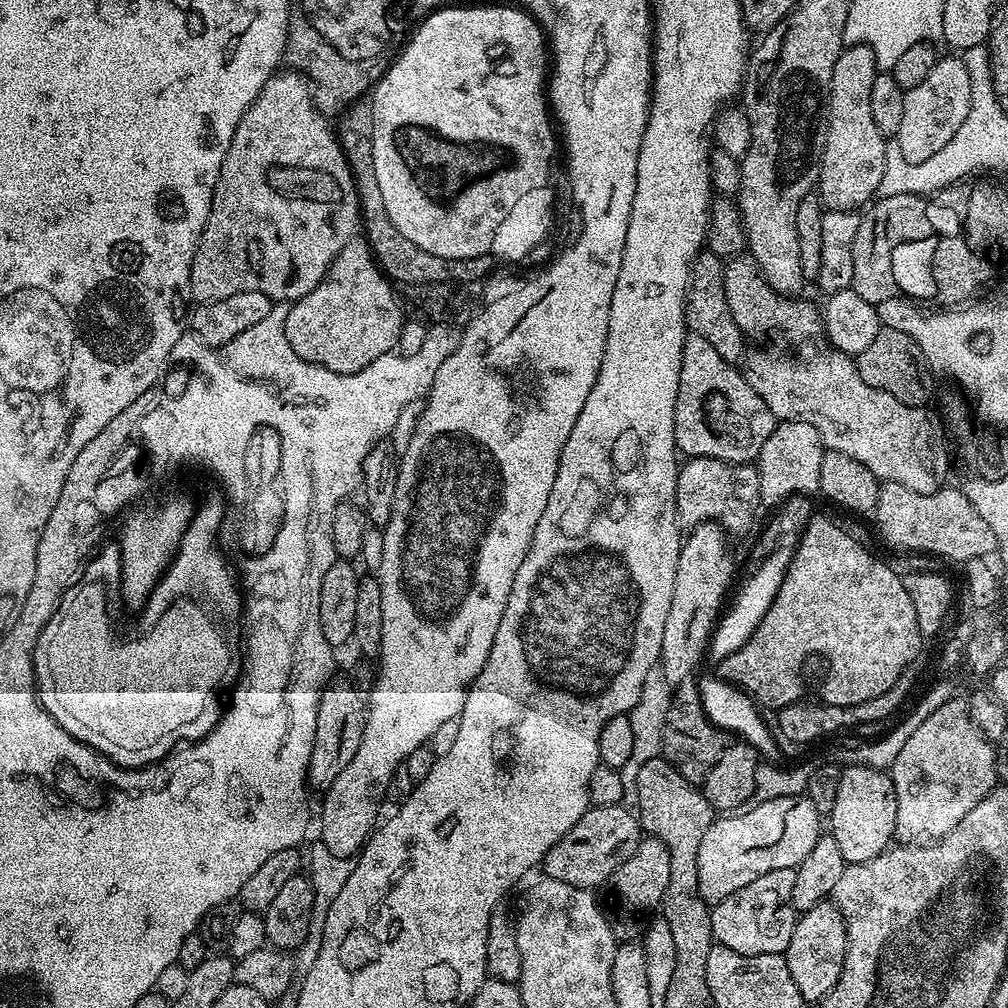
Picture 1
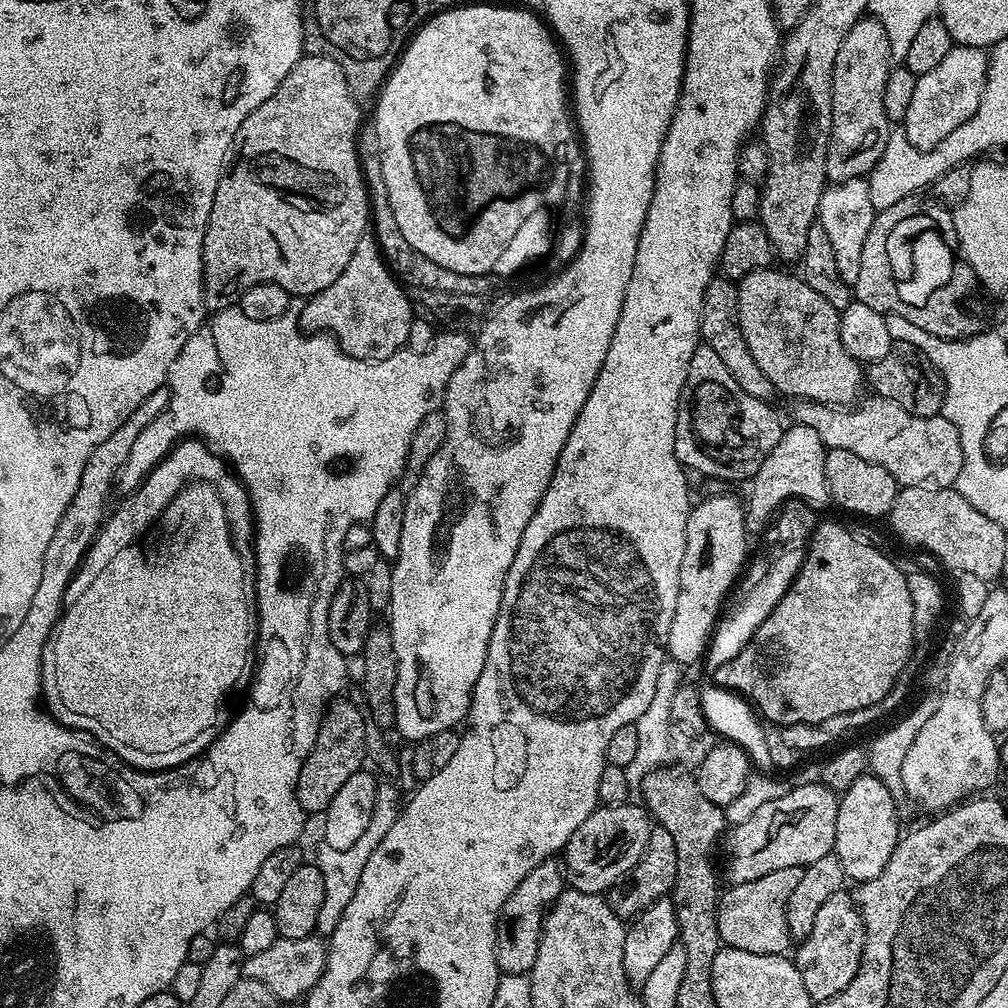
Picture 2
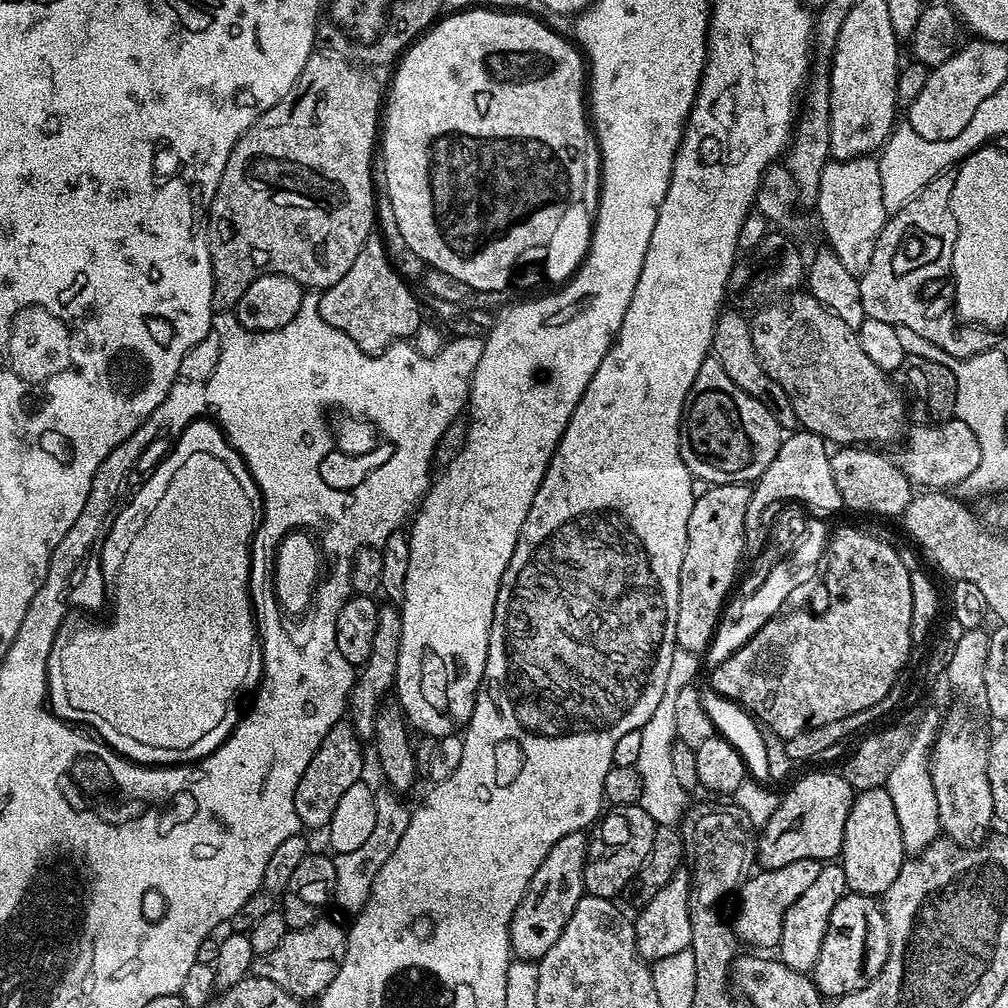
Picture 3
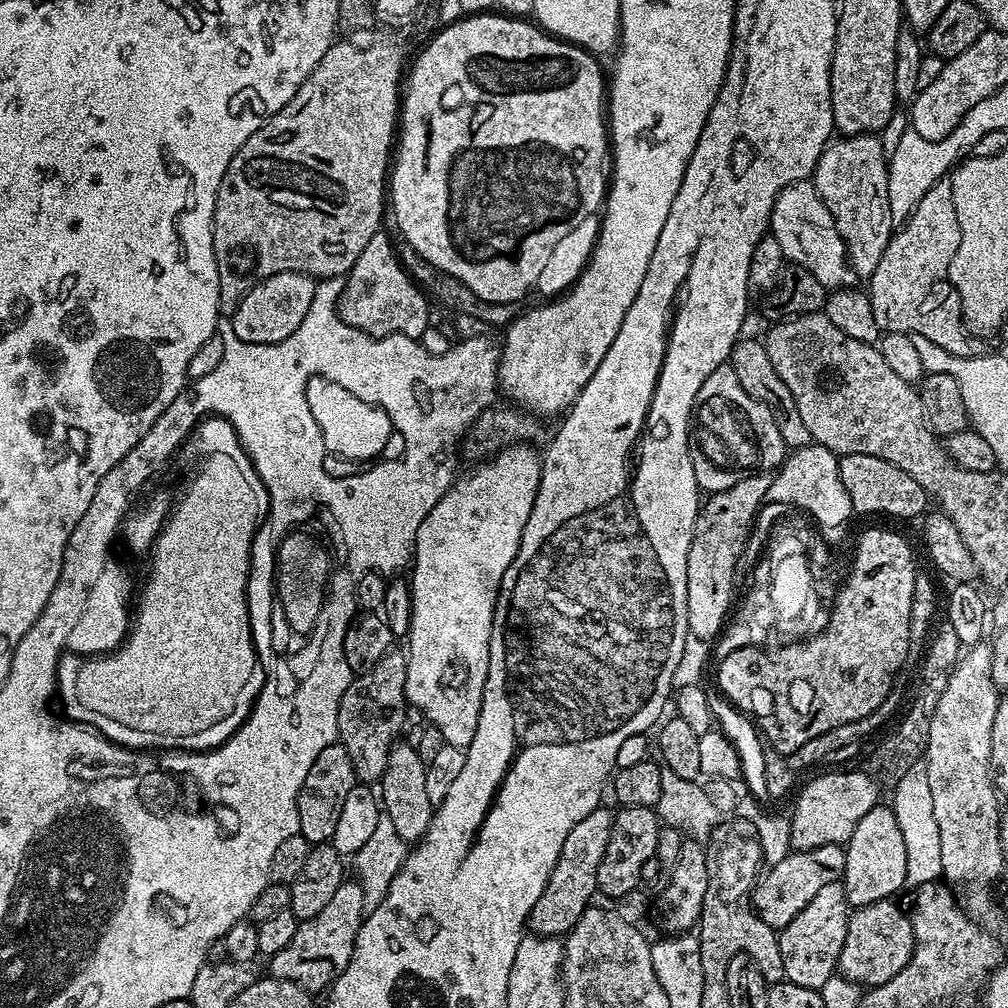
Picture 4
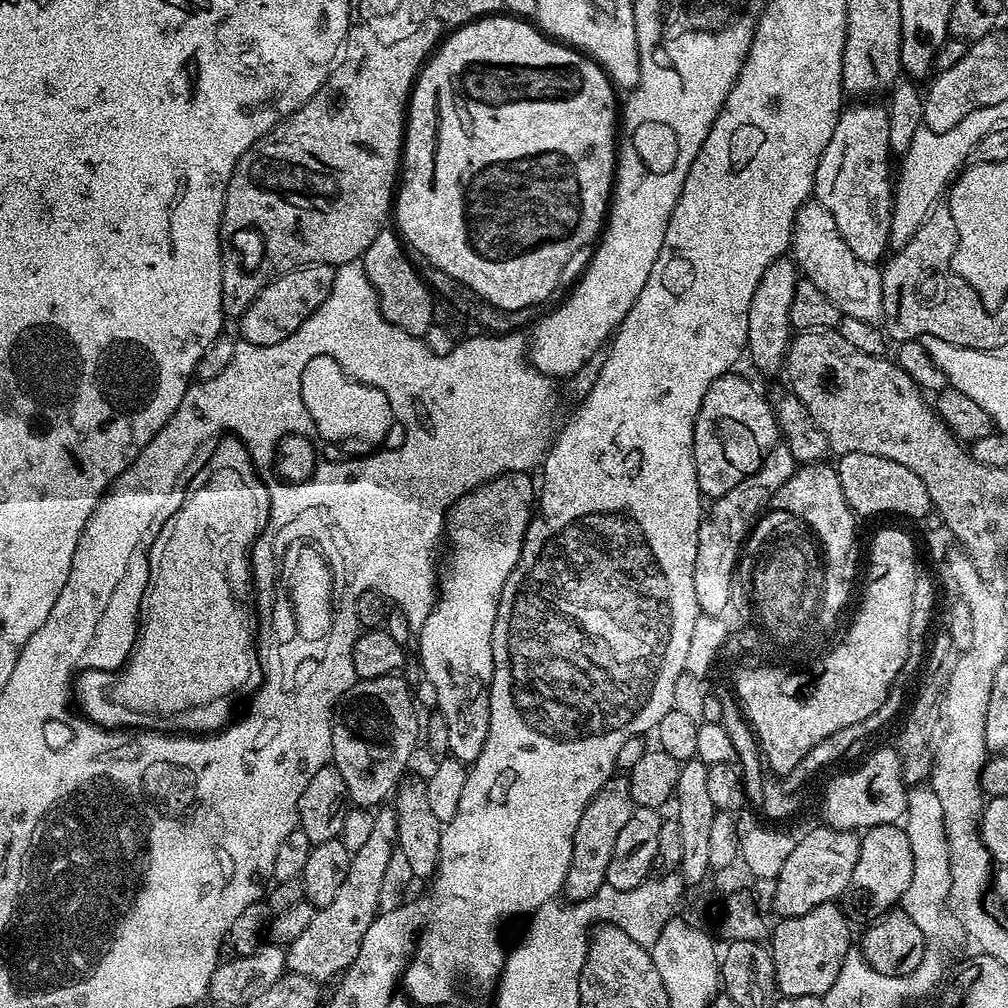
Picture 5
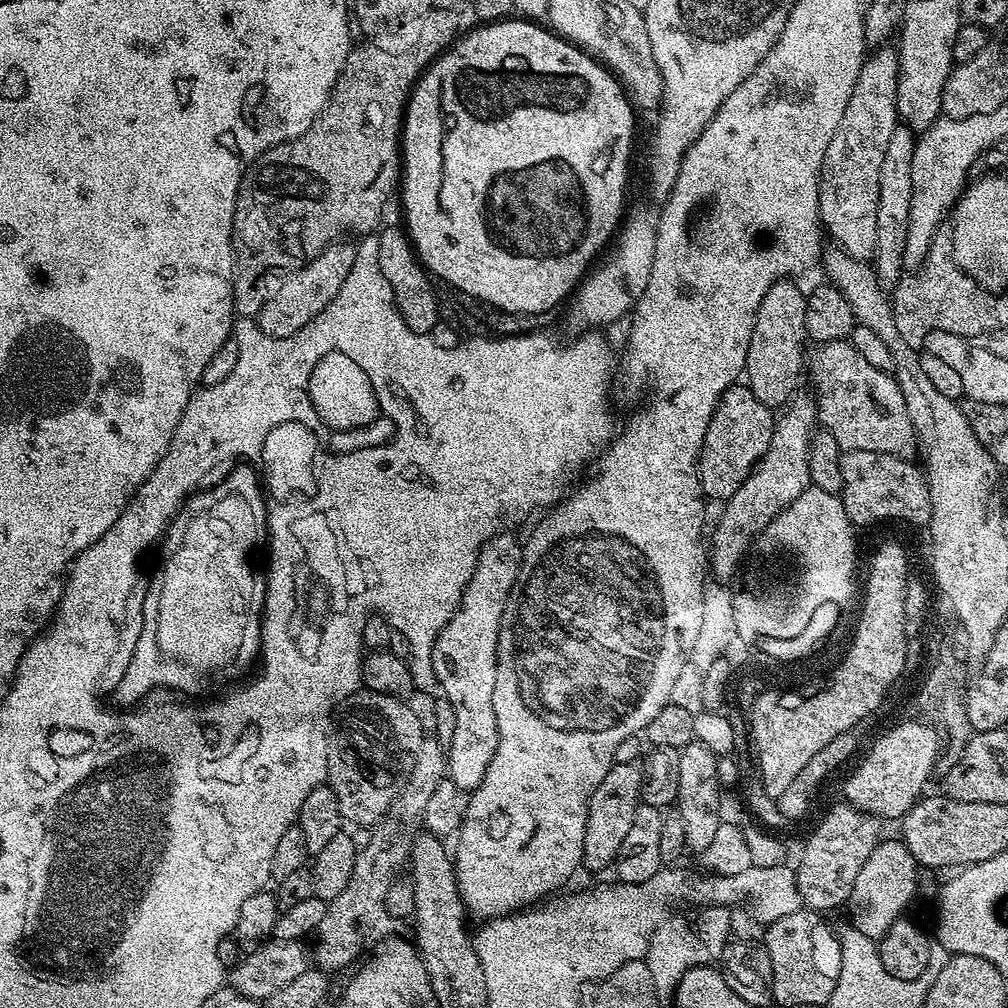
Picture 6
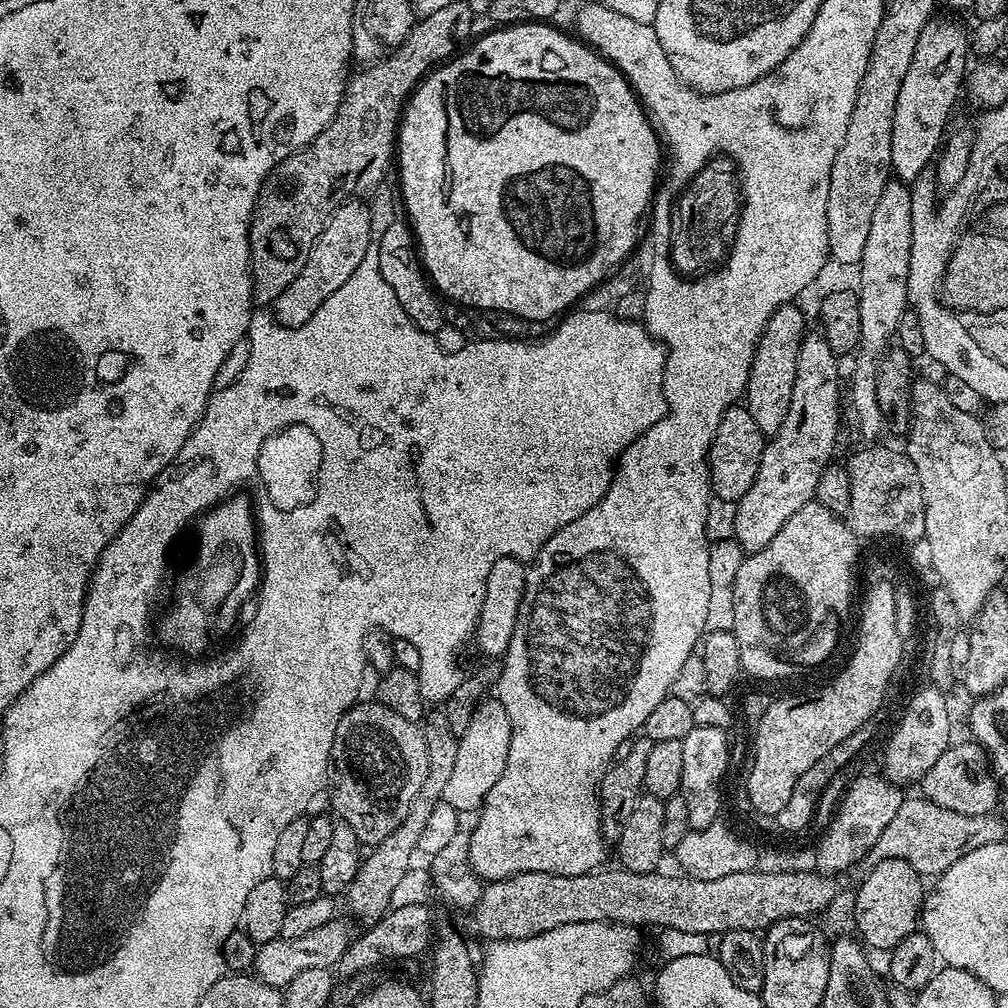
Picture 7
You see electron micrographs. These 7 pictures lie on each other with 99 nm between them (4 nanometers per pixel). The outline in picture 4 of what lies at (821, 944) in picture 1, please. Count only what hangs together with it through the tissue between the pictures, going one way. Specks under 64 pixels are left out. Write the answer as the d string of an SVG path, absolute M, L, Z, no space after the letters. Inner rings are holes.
M895 899L879 900L870 906L855 909L849 915L846 942L842 942L839 975L850 983L863 986L865 989L876 988L890 982L906 962L910 962L914 950L914 930L912 918L896 905Z

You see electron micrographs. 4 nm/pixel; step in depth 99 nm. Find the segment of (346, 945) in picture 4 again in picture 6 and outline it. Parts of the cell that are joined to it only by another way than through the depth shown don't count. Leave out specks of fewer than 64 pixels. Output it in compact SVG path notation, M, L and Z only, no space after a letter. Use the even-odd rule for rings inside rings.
M434 738L424 739L422 746L418 746L418 754L414 754L414 770L410 770L410 778L406 778L398 798L394 798L390 810L367 833L367 845L359 846L346 890L342 890L338 898L328 901L326 918L322 918L322 926L318 926L314 933L314 964L317 969L333 974L339 968L350 967L365 955L368 939L388 916L388 895L392 892L392 883L403 868L405 871L412 855L412 843L421 835L426 802L434 794L438 782L446 779L447 771L446 750Z

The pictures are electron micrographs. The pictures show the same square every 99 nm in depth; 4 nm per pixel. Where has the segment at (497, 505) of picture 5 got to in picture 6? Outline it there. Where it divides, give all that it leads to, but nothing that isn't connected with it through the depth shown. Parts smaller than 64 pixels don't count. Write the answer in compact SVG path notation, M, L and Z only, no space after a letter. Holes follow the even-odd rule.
M501 534L484 545L480 551L480 560L472 580L466 586L459 610L450 618L448 625L438 634L432 651L434 674L443 699L454 706L454 742L447 748L447 779L454 782L460 791L471 794L486 778L486 766L490 766L490 758L494 758L494 750L498 750L498 722L494 718L494 678L496 677L496 651L498 650L498 630L502 622L502 610L508 600L510 590L518 578L522 544L518 539Z

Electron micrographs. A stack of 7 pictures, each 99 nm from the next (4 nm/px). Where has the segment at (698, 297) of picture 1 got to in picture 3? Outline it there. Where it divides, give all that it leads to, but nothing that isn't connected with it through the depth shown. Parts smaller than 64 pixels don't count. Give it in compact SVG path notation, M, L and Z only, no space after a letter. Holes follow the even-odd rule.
M721 311L718 322L714 326L711 355L715 356L718 362L722 362L722 370L726 370L734 386L741 388L750 398L762 401L766 410L774 414L781 429L795 429L797 422L794 406L790 406L790 398L786 398L786 390L782 390L782 386L778 386L778 382L774 382L774 378L770 378L766 370L762 370L762 362L758 362L758 354L754 354L754 338L749 317L747 315L744 317L740 312L728 311Z

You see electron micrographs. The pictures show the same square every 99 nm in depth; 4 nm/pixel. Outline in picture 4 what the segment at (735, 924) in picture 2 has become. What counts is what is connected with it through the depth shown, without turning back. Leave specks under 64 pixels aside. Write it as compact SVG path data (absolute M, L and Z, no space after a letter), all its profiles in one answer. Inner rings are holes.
M827 844L826 846L814 846L808 850L792 850L782 862L771 865L768 873L759 877L758 883L750 893L751 907L766 922L766 926L774 929L786 927L794 922L800 911L822 890L822 886L835 884L843 877L846 866L846 851L841 845Z

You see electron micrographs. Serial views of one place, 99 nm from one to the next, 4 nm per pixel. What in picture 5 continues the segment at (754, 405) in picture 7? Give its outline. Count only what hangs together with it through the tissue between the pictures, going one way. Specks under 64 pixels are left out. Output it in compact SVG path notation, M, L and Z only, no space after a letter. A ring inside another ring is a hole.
M781 258L770 266L766 266L766 274L762 274L762 282L758 282L758 290L754 290L754 298L750 298L750 314L748 315L748 343L746 345L746 356L747 359L752 359L752 364L760 372L765 372L766 375L772 376L776 371L783 369L786 364L786 357L788 355L788 346L792 343L792 338L794 335L794 329L792 323L790 322L790 304L794 302L794 290L796 289L796 282L798 279L798 269L796 266L796 261L791 258Z

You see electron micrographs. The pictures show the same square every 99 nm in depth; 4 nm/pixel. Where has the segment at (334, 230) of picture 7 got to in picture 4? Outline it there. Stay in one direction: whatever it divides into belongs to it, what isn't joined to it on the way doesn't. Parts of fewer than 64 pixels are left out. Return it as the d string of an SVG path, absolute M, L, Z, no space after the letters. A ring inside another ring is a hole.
M279 272L259 280L233 310L230 332L238 334L240 341L251 344L282 342L297 330L302 318L306 318L306 310L310 310L310 302L314 302L316 286L317 281L313 277L301 272Z

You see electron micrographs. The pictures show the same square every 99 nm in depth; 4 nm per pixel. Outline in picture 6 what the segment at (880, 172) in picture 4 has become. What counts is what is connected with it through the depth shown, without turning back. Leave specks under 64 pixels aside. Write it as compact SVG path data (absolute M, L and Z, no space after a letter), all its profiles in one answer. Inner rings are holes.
M888 46L865 59L862 70L858 74L858 82L850 94L850 102L846 102L846 114L842 114L842 122L838 122L838 130L834 130L834 138L830 138L830 146L826 150L826 158L820 167L820 223L823 231L837 240L839 247L855 260L865 262L873 259L878 238L878 166L882 166L882 157L886 154L886 145L890 143L890 134L894 134L898 123L896 115L896 95L898 94L899 55Z

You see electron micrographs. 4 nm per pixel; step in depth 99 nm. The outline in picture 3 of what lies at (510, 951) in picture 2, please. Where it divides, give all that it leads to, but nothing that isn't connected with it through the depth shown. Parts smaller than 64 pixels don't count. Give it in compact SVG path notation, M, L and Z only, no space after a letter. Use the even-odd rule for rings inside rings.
M584 832L566 834L566 838L558 838L554 846L550 846L550 854L542 858L542 866L534 870L534 878L530 878L530 886L518 902L518 910L510 918L510 946L512 954L518 960L539 962L558 942L558 934L566 926L570 914L574 914L574 906L585 896L584 867L588 865L588 836Z

